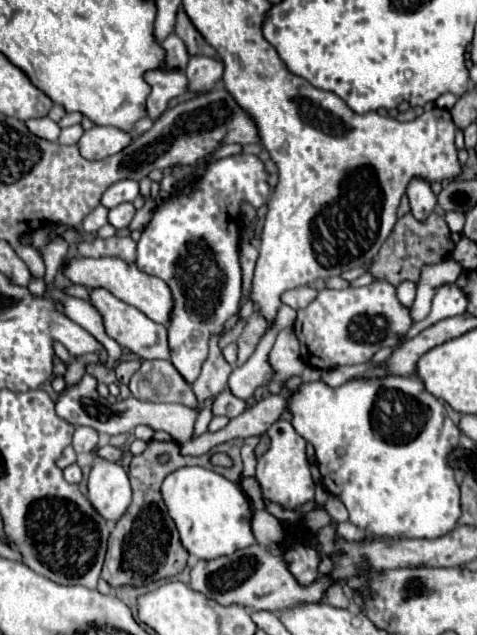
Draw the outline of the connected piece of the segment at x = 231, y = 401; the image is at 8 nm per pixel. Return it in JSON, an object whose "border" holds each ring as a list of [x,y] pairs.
{"border":[[[224,388],[218,396],[214,396],[212,400],[212,414],[214,416],[228,416],[228,418],[236,418],[238,414],[242,414],[246,410],[246,400],[236,398],[230,388]]]}

